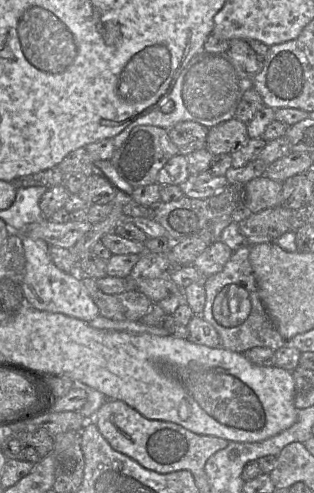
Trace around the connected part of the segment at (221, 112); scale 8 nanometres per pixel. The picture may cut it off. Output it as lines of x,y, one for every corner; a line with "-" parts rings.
201,51
187,63
180,75
174,79
168,90
168,99
174,103
174,110
169,114
159,109
136,119
124,130
112,138
115,148
120,147
133,128
137,126
157,126
169,130
185,121
197,122
212,128
235,117
237,107
243,94
251,87
252,78
227,53
208,53

